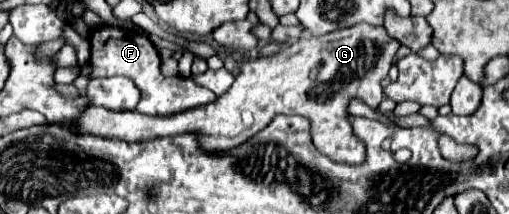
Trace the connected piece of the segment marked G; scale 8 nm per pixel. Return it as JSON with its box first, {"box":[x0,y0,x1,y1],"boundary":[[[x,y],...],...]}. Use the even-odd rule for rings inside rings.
{"box":[59,23,401,167],"boundary":[[[361,23],[357,27],[339,29],[321,37],[299,39],[271,57],[253,57],[243,61],[227,95],[219,97],[207,107],[197,107],[195,111],[183,111],[179,115],[159,119],[137,111],[107,111],[91,105],[81,111],[79,121],[59,125],[75,133],[121,139],[127,143],[195,133],[203,151],[221,153],[247,143],[253,135],[265,129],[277,113],[303,115],[311,121],[311,139],[319,153],[327,155],[335,163],[357,167],[365,163],[365,143],[351,129],[349,103],[351,99],[361,99],[369,107],[379,105],[383,99],[381,81],[389,75],[399,47],[401,43],[389,37],[383,27]],[[313,69],[317,69],[315,79],[311,79]]]}

